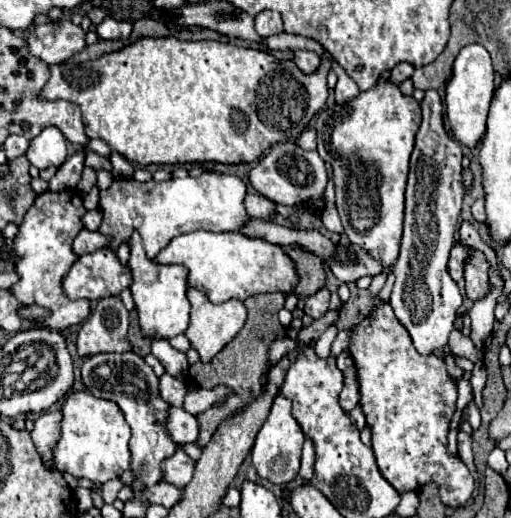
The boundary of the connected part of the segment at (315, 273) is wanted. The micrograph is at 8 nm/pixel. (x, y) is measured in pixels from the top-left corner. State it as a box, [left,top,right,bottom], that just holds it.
[285,246,325,298]

